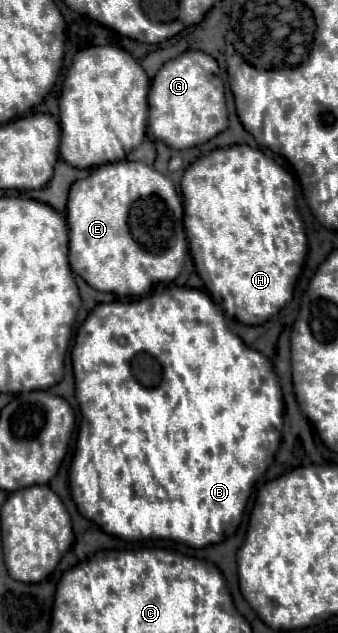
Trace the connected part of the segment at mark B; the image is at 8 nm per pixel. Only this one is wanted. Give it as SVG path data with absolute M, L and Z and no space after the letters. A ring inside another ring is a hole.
M169 287L161 293L153 293L149 297L143 297L143 299L137 299L137 301L129 301L129 303L121 303L121 301L113 301L113 303L101 303L95 311L89 313L89 317L83 321L83 325L79 327L77 335L75 337L75 345L73 345L73 351L71 351L71 359L73 359L73 373L75 377L75 395L77 395L77 401L79 401L79 409L81 409L82 421L79 426L79 439L77 439L77 449L75 449L75 455L73 455L73 463L71 463L71 471L69 471L69 487L71 487L71 495L73 495L73 501L79 509L79 513L83 517L87 517L89 521L97 523L105 533L109 535L115 535L119 539L127 539L127 541L139 541L139 539L173 539L173 541L181 541L189 547L205 547L205 545L213 545L213 543L221 543L225 541L229 535L233 535L241 523L241 517L243 517L243 509L245 509L245 503L251 495L251 489L253 485L261 479L261 475L265 473L265 469L273 463L275 459L275 453L279 449L279 443L281 443L281 431L283 431L283 393L281 393L281 387L277 391L277 375L273 371L273 365L271 361L261 355L259 351L247 347L225 323L225 313L219 305L215 305L215 302L207 292L199 291L199 289L192 289L187 287Z

